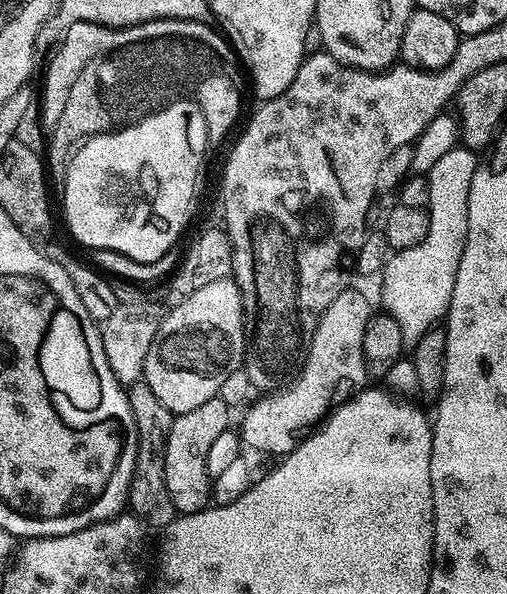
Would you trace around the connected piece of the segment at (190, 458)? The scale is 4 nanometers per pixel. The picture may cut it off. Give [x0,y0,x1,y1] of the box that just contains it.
[164,396,232,516]

